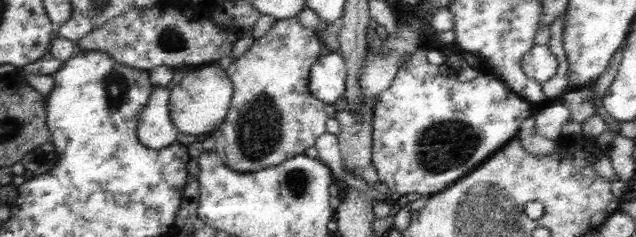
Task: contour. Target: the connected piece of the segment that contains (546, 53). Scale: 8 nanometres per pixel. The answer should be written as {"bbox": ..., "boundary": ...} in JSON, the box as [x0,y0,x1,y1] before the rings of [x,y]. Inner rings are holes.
{"bbox":[521,44,558,85],"boundary":[[[536,44],[529,48],[521,60],[521,67],[525,75],[541,85],[547,83],[557,73],[558,66],[558,59],[548,44]]]}

